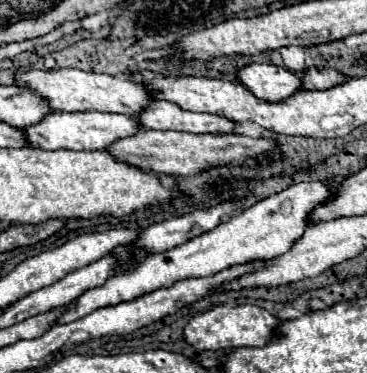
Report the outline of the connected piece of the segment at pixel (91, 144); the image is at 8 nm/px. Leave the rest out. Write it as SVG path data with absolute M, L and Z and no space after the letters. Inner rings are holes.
M52 112L40 124L24 128L28 134L30 146L42 150L106 150L120 138L134 136L140 130L140 124L132 116L124 114L102 114L102 112Z

